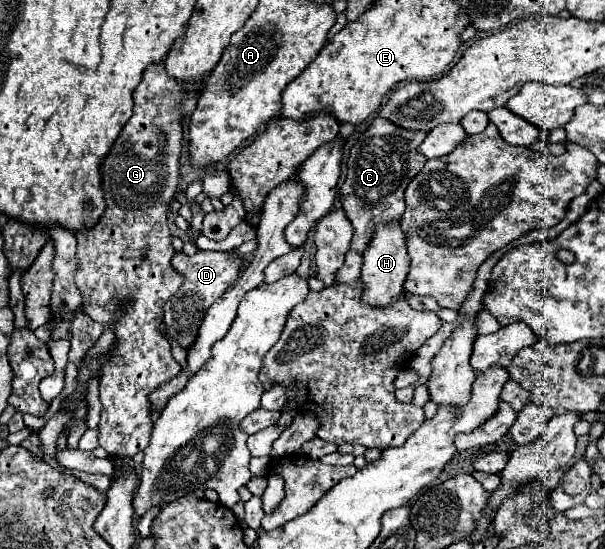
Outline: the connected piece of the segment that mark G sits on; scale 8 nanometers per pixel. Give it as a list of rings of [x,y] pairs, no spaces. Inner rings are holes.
[[[163,63],[151,65],[141,79],[141,85],[133,91],[135,107],[133,115],[123,127],[119,139],[113,143],[109,155],[103,161],[103,191],[105,191],[105,203],[107,209],[103,217],[99,219],[99,225],[95,229],[83,233],[83,237],[77,237],[77,259],[79,259],[79,273],[75,275],[75,283],[79,283],[79,289],[83,289],[87,301],[83,305],[83,311],[99,321],[109,323],[115,313],[119,311],[121,297],[123,299],[135,299],[135,305],[121,311],[117,323],[115,323],[115,351],[111,361],[103,367],[99,389],[101,389],[101,421],[99,421],[99,445],[109,453],[109,457],[119,459],[131,459],[135,453],[143,451],[151,439],[153,429],[153,417],[151,417],[151,403],[149,395],[163,383],[175,379],[181,371],[179,363],[171,355],[171,343],[167,337],[159,331],[163,323],[163,305],[167,299],[171,299],[179,287],[183,285],[183,277],[175,273],[171,259],[175,257],[175,251],[171,247],[171,231],[167,227],[167,211],[171,197],[177,191],[179,181],[179,153],[181,153],[181,119],[185,115],[191,115],[197,105],[197,89],[191,89],[193,93],[187,95],[187,101],[175,109],[175,101],[179,101],[179,81],[171,81],[167,73],[163,73]]]

